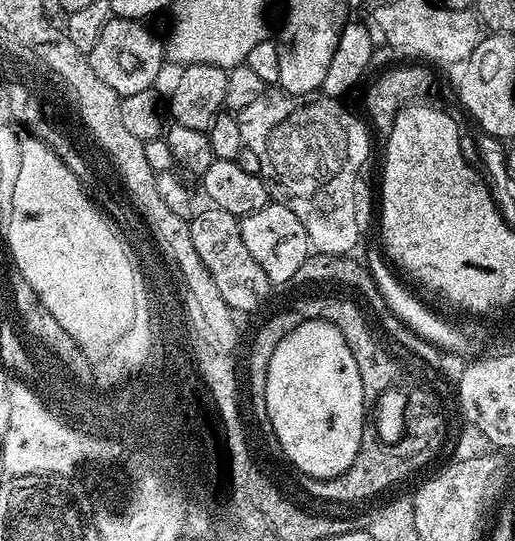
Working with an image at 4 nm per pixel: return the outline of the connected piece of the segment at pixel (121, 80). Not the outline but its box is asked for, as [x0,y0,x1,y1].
[88,17,163,96]

